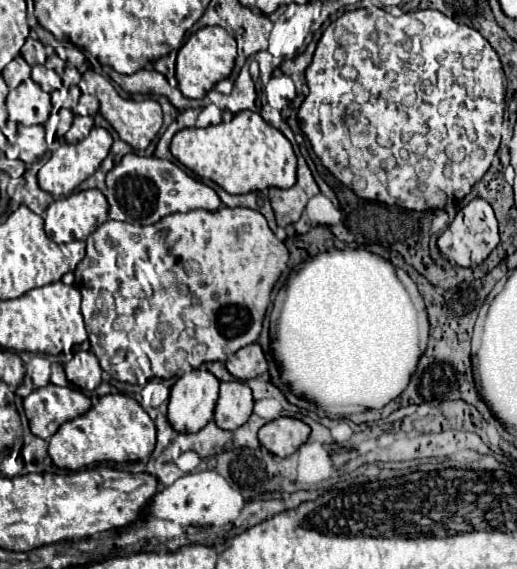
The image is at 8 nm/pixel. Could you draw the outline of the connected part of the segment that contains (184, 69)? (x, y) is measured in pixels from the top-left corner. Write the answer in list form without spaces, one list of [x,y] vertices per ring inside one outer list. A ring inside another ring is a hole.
[[[205,26],[187,38],[176,58],[175,77],[187,98],[203,98],[219,80],[227,78],[237,58],[235,38],[221,26]]]

